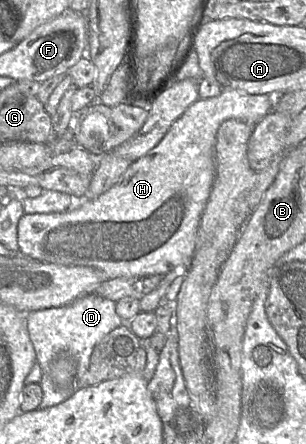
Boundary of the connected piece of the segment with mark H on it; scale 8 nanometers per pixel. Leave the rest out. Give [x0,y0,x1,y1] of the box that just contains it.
[17,89,275,279]

